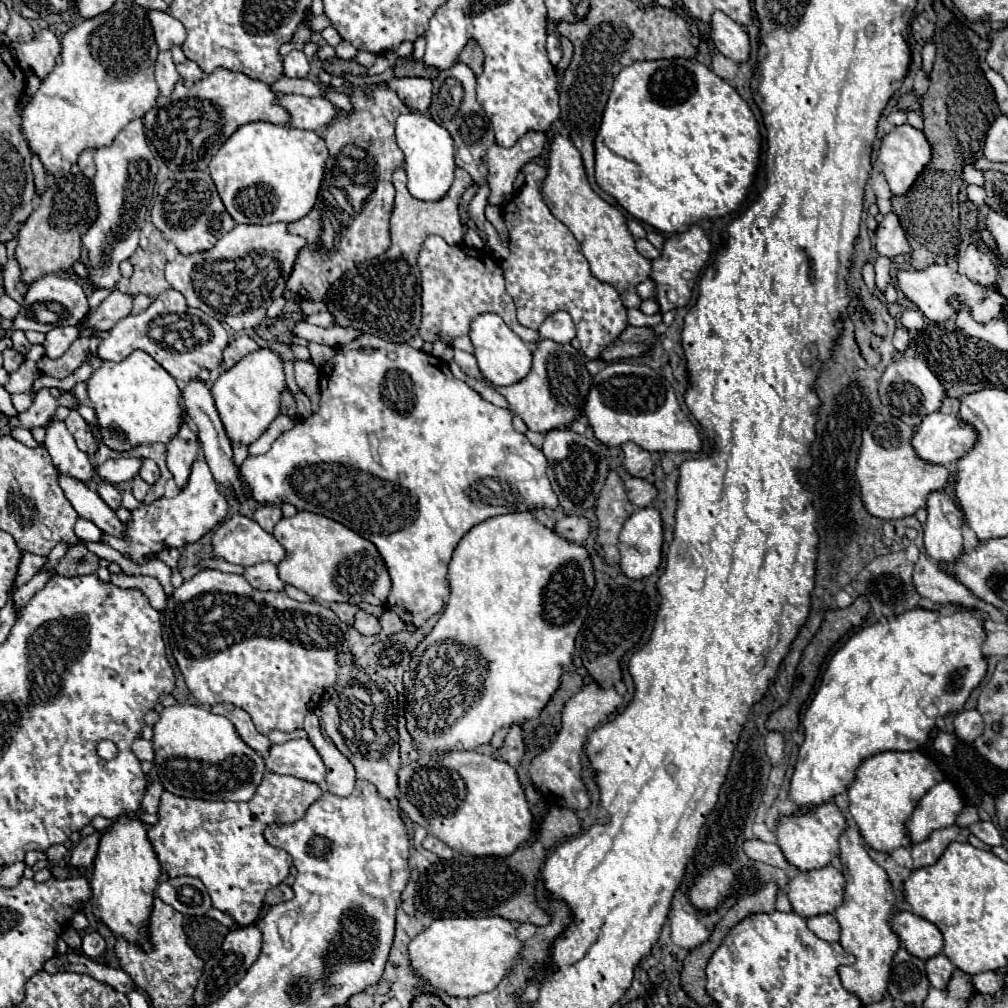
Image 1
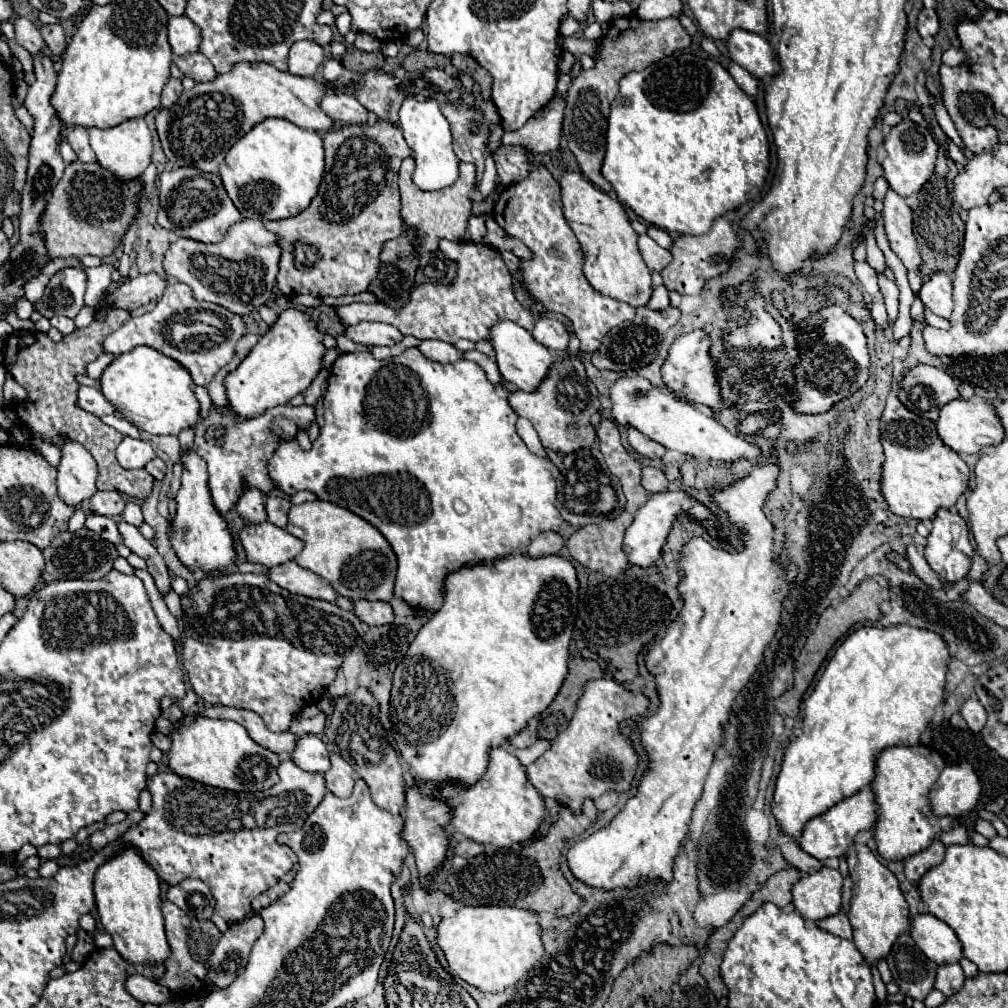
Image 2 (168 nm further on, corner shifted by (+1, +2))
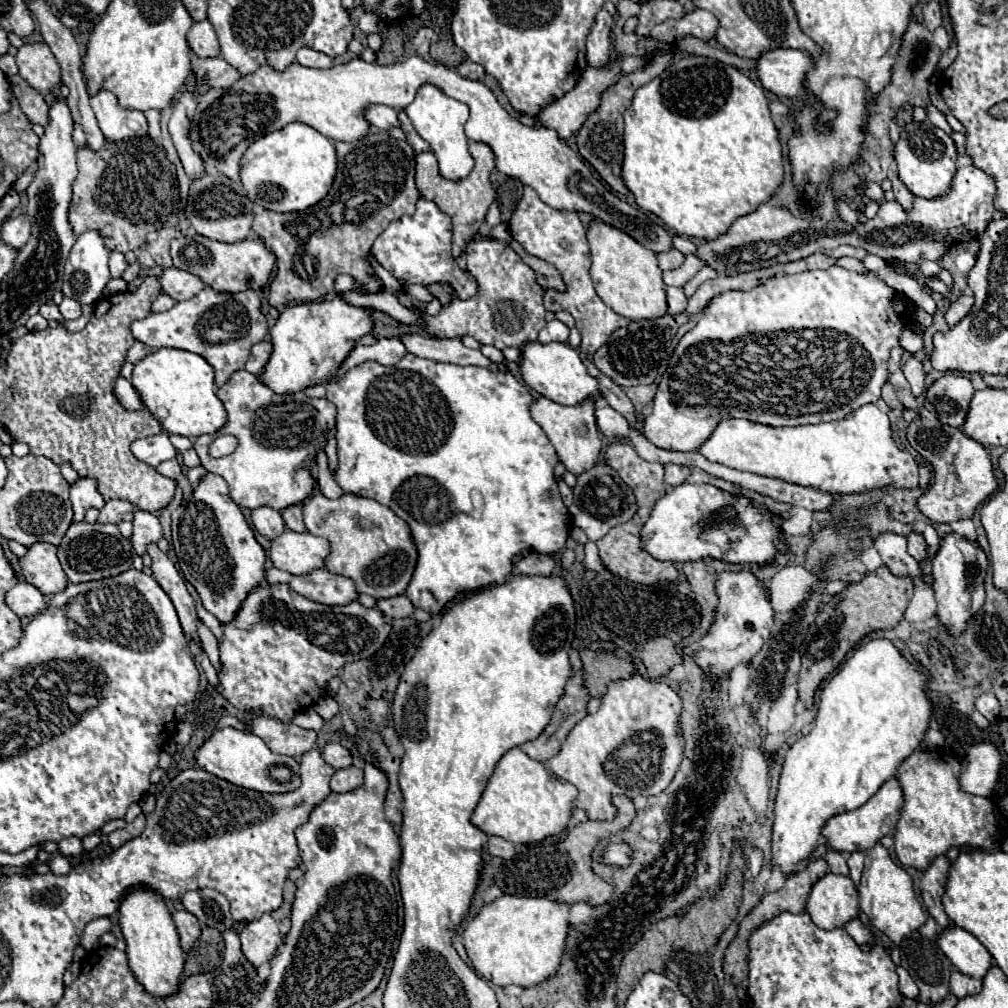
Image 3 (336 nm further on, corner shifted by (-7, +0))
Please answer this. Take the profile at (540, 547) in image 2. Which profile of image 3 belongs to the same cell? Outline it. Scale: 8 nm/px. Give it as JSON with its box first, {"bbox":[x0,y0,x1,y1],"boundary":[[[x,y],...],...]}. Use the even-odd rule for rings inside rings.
{"bbox":[512,554,556,576],"boundary":[[[530,554],[514,566],[512,574],[550,576],[554,570],[556,570],[556,554]]]}

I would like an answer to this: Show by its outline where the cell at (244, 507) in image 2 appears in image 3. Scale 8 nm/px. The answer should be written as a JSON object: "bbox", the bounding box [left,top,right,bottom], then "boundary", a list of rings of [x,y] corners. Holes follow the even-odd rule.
{"bbox":[252,506,286,540],"boundary":[[[260,506],[260,508],[252,510],[252,522],[254,522],[254,528],[262,536],[266,536],[268,540],[280,536],[286,528],[280,512],[274,510],[274,508],[268,508],[268,506]]]}

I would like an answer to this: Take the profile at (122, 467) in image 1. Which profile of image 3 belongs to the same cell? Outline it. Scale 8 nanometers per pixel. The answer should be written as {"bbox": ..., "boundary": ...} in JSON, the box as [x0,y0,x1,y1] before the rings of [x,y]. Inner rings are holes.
{"bbox":[130,434,176,466],"boundary":[[[156,434],[156,436],[148,436],[148,438],[140,438],[134,440],[130,444],[130,450],[134,454],[136,460],[148,464],[148,466],[158,466],[164,460],[170,460],[176,456],[176,448],[170,444],[166,434]]]}

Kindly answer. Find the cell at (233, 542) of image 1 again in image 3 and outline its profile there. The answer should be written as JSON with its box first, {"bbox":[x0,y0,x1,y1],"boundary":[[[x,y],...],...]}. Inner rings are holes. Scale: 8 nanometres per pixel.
{"bbox":[270,530,328,574],"boundary":[[[284,530],[270,542],[272,564],[290,574],[308,574],[314,568],[322,568],[328,552],[328,540],[308,532],[298,534],[292,530]]]}

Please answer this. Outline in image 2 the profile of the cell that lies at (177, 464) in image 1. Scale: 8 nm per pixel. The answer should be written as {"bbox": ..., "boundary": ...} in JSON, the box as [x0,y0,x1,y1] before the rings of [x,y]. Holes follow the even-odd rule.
{"bbox":[170,452,236,574],"boundary":[[[196,452],[182,454],[184,472],[182,486],[176,494],[176,516],[170,522],[170,544],[178,556],[178,560],[192,572],[202,570],[204,574],[222,572],[222,568],[236,564],[234,540],[228,530],[228,524],[216,506],[212,504],[212,496],[208,492],[208,472],[204,460]]]}

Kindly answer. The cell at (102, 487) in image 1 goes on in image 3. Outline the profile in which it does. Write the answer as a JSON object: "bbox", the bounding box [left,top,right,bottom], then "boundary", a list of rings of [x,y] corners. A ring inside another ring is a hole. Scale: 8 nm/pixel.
{"bbox":[98,498,134,524],"boundary":[[[114,498],[114,500],[108,500],[104,504],[104,508],[100,510],[100,516],[98,516],[98,522],[100,524],[118,524],[122,520],[132,520],[132,514],[134,514],[134,506],[128,502],[128,500],[120,500],[120,498]]]}

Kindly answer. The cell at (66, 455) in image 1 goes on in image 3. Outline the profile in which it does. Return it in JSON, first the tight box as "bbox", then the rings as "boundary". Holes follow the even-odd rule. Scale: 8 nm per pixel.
{"bbox":[70,476,104,522],"boundary":[[[78,476],[78,480],[70,484],[70,502],[74,508],[74,522],[80,522],[88,508],[102,508],[104,498],[98,492],[98,482],[92,476]]]}

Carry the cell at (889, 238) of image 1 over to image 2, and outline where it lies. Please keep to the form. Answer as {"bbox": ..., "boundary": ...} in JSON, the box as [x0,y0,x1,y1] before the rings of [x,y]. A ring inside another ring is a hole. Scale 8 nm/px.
{"bbox":[882,188,924,321],"boundary":[[[888,188],[882,216],[884,216],[884,226],[886,226],[888,240],[890,240],[890,248],[906,266],[910,288],[914,290],[915,298],[910,309],[911,316],[915,320],[923,321],[924,305],[919,298],[922,282],[920,282],[920,272],[918,272],[922,260],[920,260],[916,238],[912,234],[912,210],[902,196],[898,196],[892,188]]]}

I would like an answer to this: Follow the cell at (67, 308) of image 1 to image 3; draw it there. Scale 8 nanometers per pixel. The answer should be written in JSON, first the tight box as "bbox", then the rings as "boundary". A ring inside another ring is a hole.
{"bbox":[62,232,110,304],"boundary":[[[84,232],[82,236],[78,236],[76,244],[70,250],[70,256],[66,260],[66,270],[64,270],[64,278],[62,278],[62,294],[66,298],[76,300],[78,304],[96,304],[102,296],[104,296],[104,288],[110,280],[110,272],[108,272],[108,250],[104,248],[102,238],[96,232]]]}

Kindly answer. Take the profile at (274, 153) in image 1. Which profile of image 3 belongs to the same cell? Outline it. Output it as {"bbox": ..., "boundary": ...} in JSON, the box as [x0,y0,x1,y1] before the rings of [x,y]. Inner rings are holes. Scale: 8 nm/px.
{"bbox":[240,122,334,212],"boundary":[[[292,122],[258,138],[240,160],[240,180],[248,200],[272,212],[300,212],[318,204],[328,194],[334,176],[334,142],[300,122]]]}

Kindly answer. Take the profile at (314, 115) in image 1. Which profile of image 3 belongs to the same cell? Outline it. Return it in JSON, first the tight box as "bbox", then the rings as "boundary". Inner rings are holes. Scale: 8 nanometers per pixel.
{"bbox":[364,106,398,130],"boundary":[[[366,106],[364,108],[364,118],[370,126],[376,126],[380,130],[390,130],[394,126],[398,126],[398,118],[396,118],[396,110],[390,106]]]}

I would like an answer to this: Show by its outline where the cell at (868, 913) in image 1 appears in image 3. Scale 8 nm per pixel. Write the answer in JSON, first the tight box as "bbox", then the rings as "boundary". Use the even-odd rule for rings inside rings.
{"bbox":[858,842,926,942],"boundary":[[[880,842],[866,852],[866,862],[858,892],[860,892],[860,908],[868,916],[870,924],[882,934],[886,934],[892,942],[900,942],[906,934],[918,930],[926,922],[924,910],[918,904],[916,894],[912,890],[912,878],[906,874],[904,868],[900,868],[890,860],[886,848]]]}

